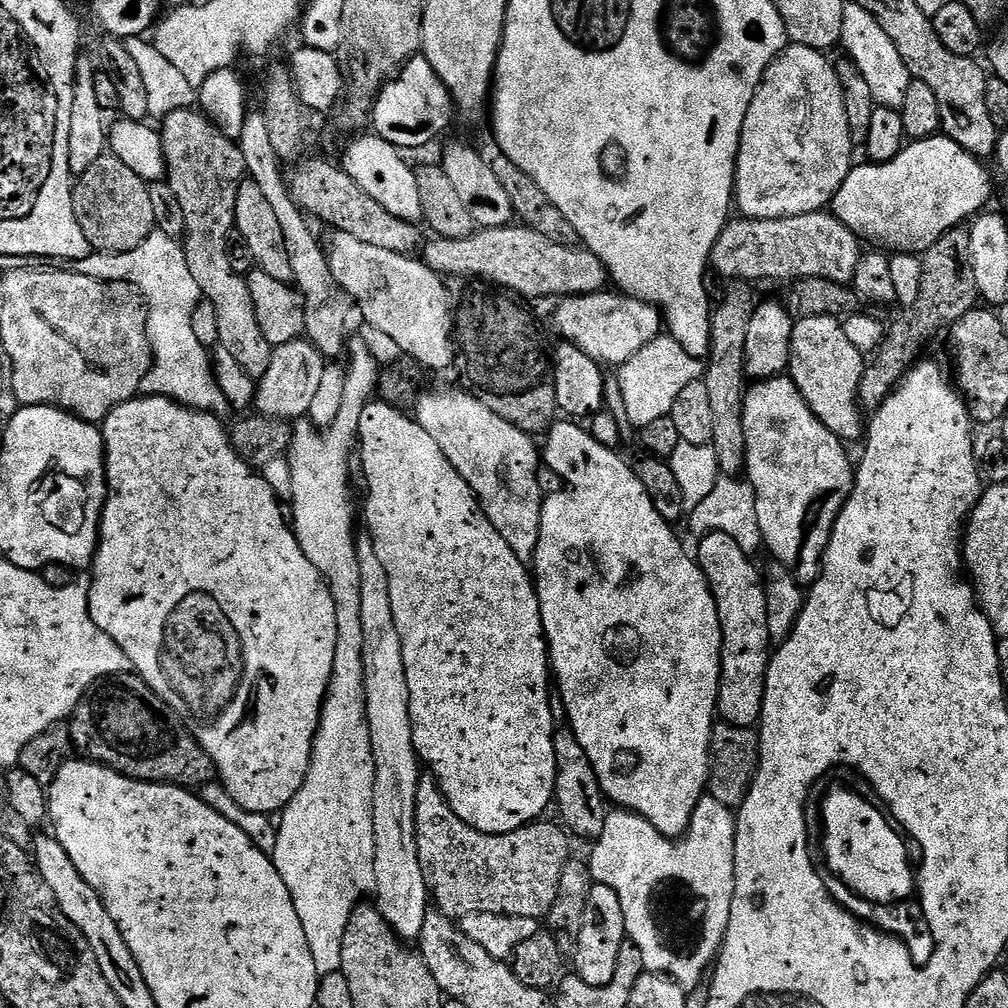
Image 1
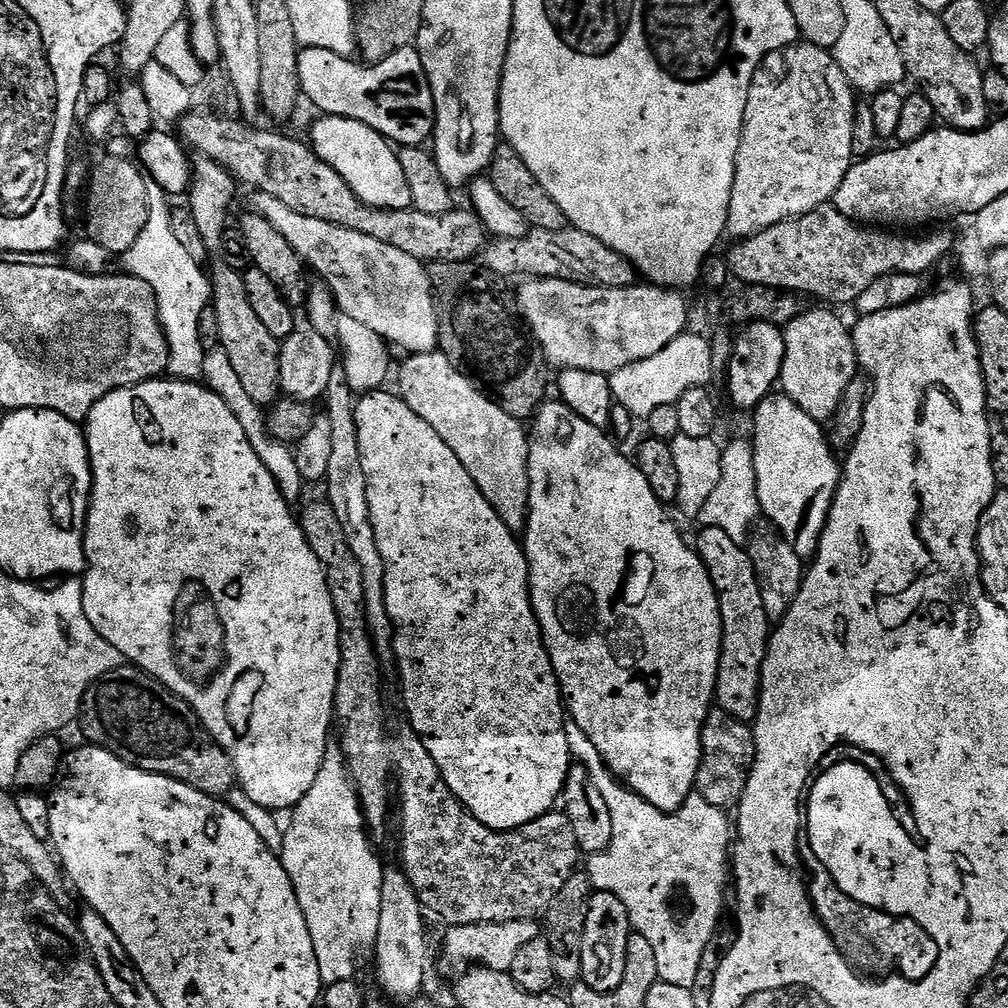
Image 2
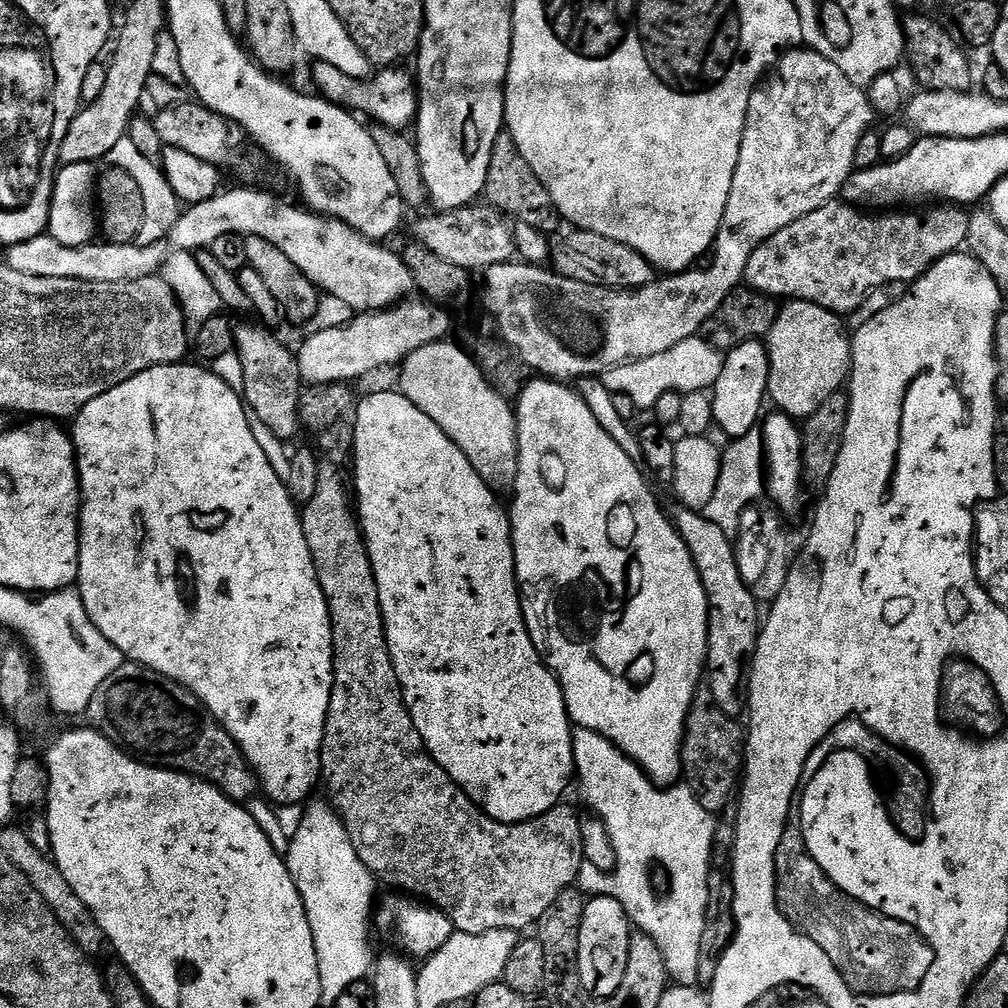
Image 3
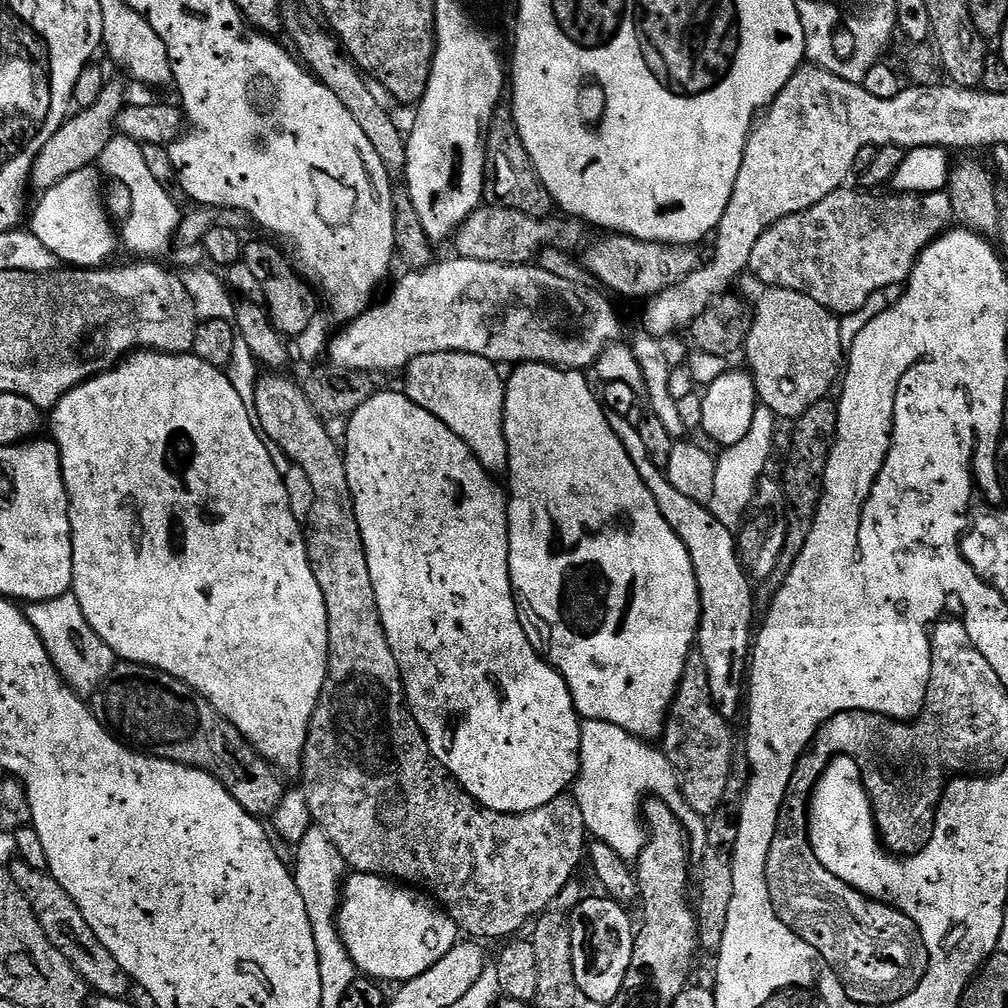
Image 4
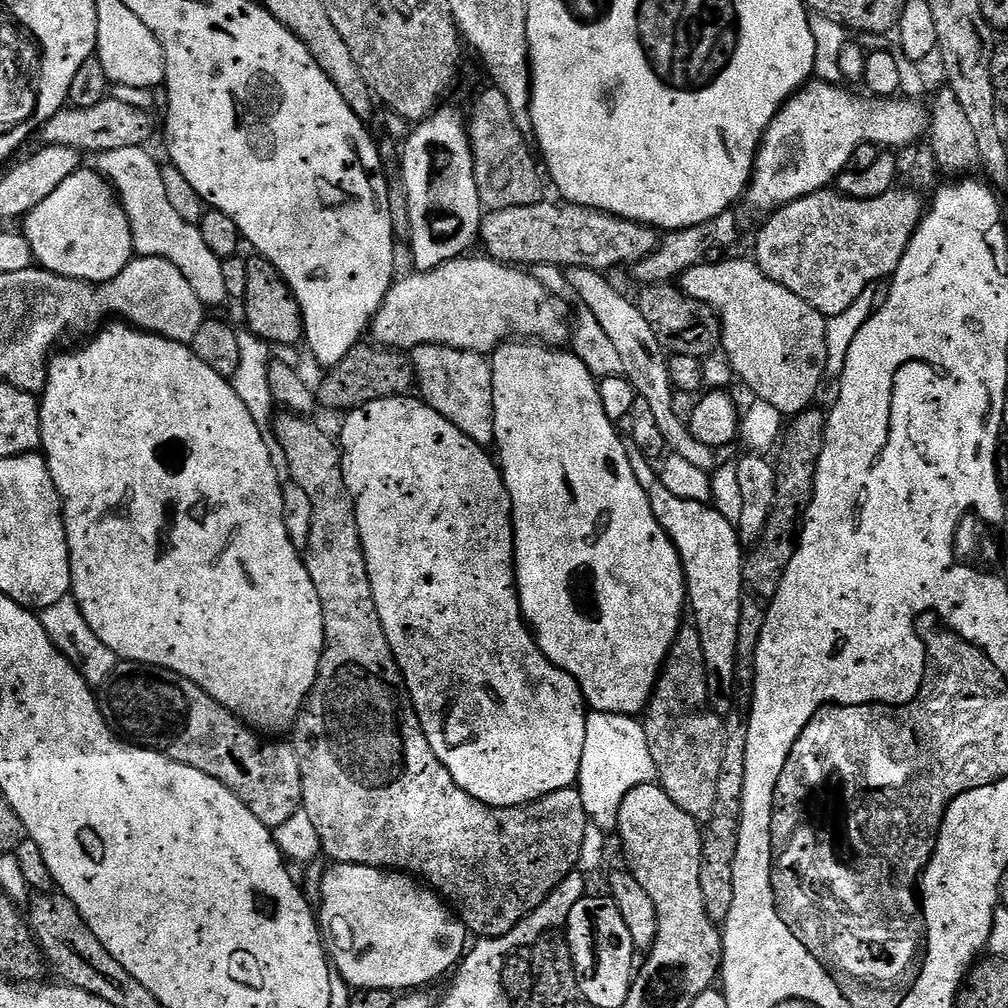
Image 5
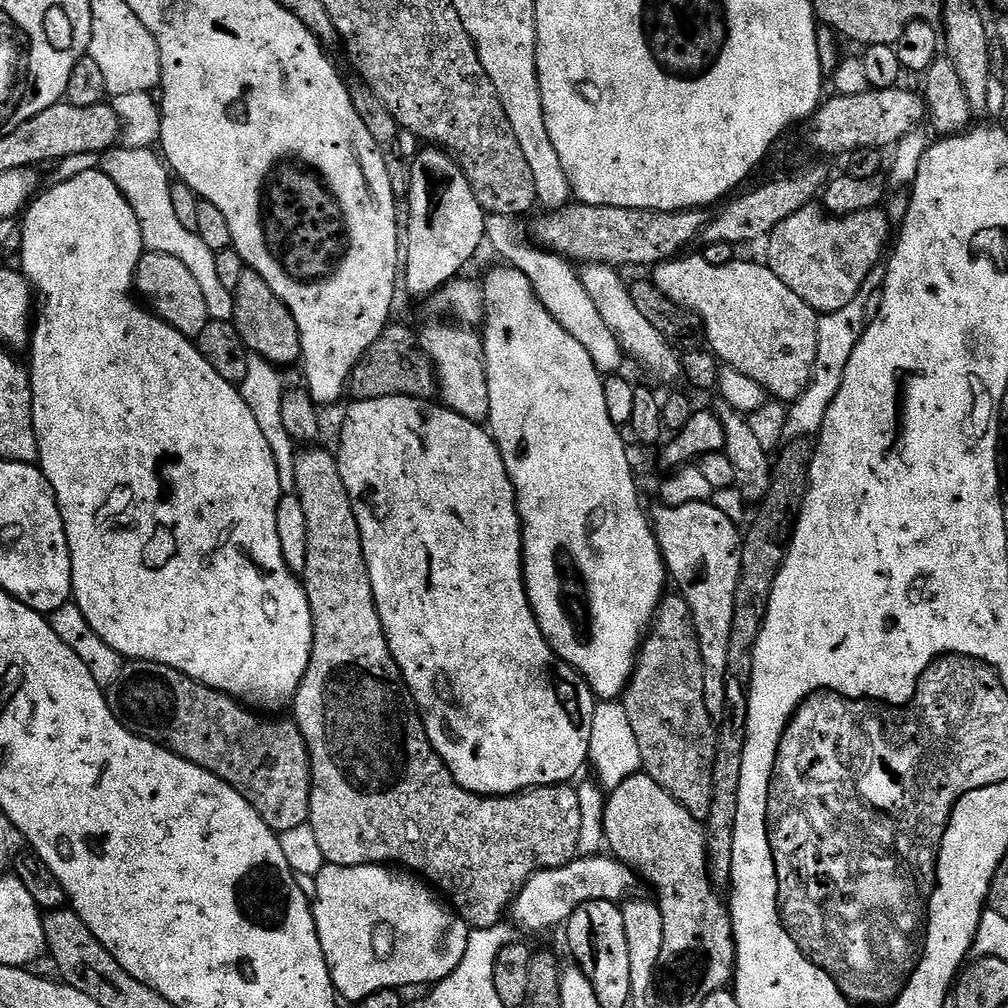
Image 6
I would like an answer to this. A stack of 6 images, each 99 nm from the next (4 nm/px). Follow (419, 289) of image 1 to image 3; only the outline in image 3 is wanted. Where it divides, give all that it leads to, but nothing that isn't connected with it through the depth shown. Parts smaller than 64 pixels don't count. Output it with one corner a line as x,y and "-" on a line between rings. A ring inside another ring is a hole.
256,188
221,190
206,202
185,207
166,240
173,244
171,247
175,251
194,254
211,249
214,238
222,234
266,238
266,242
278,246
312,284
353,308
356,314
378,312
413,295
412,271
404,264
403,255
396,253
395,256
390,249
384,248
388,246
368,240
341,220
300,208
283,204
278,197

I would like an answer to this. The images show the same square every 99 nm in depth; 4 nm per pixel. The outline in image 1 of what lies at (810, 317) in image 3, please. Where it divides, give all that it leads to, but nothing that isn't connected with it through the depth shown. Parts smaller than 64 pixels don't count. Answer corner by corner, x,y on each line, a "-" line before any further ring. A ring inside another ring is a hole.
837,317
802,318
793,323
791,378
798,386
806,406
810,406
826,430
845,442
859,441
862,436
862,409
856,395
865,363
865,353
859,352
849,342
844,325

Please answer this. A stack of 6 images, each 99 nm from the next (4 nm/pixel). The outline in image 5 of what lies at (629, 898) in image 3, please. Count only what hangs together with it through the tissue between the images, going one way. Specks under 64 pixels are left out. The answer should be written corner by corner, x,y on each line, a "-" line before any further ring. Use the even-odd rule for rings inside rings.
589,711
578,787
582,806
591,822
582,838
577,871
591,876
601,868
606,856
606,838
602,831
616,832
622,798
626,798
630,790
651,784
656,779
654,758
650,758
650,742
646,742
643,723
634,716

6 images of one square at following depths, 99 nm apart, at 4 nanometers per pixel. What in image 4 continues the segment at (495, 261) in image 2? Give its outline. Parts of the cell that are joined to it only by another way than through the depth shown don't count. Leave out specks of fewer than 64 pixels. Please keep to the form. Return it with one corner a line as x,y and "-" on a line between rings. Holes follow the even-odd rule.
608,234
603,238
605,240
596,240
593,244
591,241
583,249
583,266
593,281
597,280
614,295
625,296
628,300
647,301
659,292
680,284
702,264
697,249
692,246
646,242
619,234

